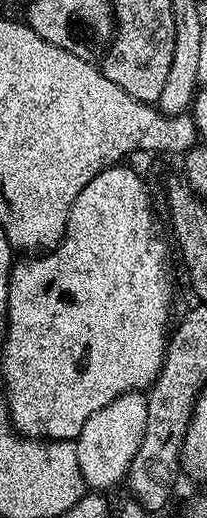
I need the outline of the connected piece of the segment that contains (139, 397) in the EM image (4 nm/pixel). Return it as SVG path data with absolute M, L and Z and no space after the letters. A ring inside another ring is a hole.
M141 392L120 394L107 408L99 408L87 424L83 424L83 432L75 439L79 456L79 472L83 472L86 487L93 492L109 492L112 486L126 481L131 460L135 460L135 452L139 452L139 444L143 440L143 432L147 428L147 400Z

